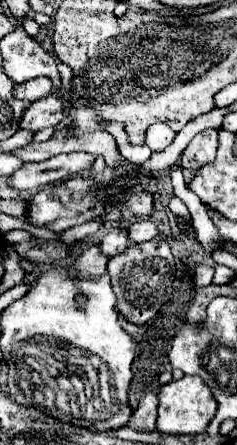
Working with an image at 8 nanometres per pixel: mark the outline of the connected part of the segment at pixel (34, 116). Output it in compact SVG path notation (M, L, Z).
M47 96L37 102L31 102L29 108L25 108L19 126L29 132L53 128L63 120L63 112L65 112L65 104L55 96Z

